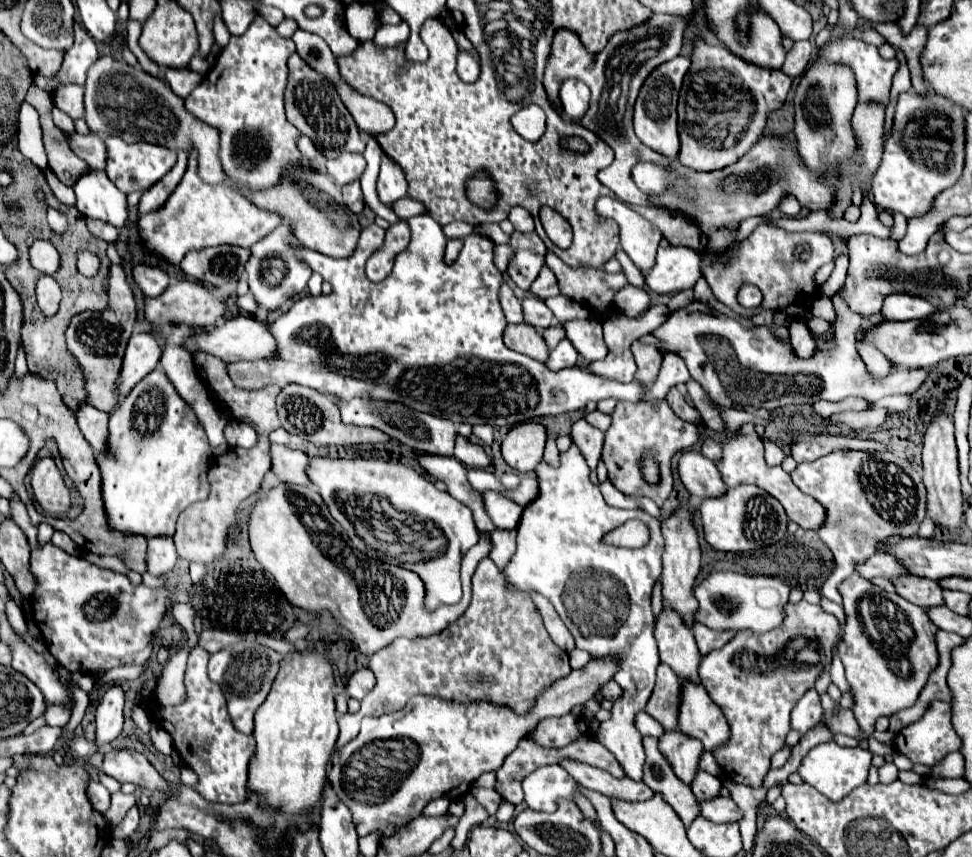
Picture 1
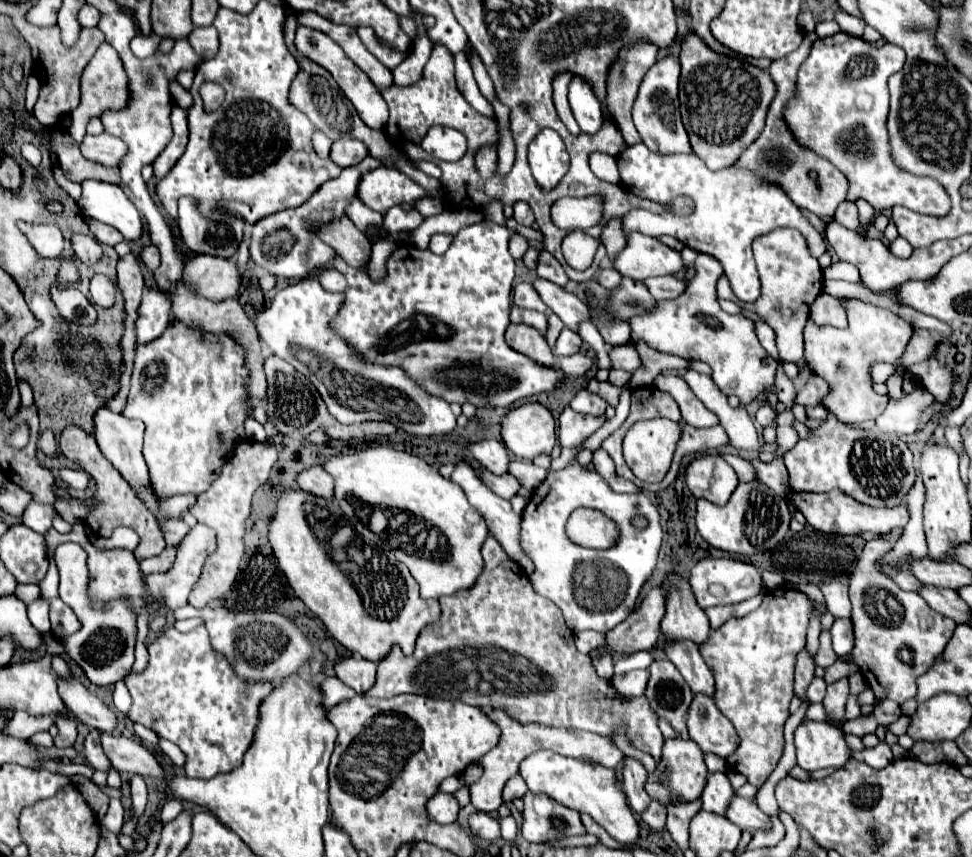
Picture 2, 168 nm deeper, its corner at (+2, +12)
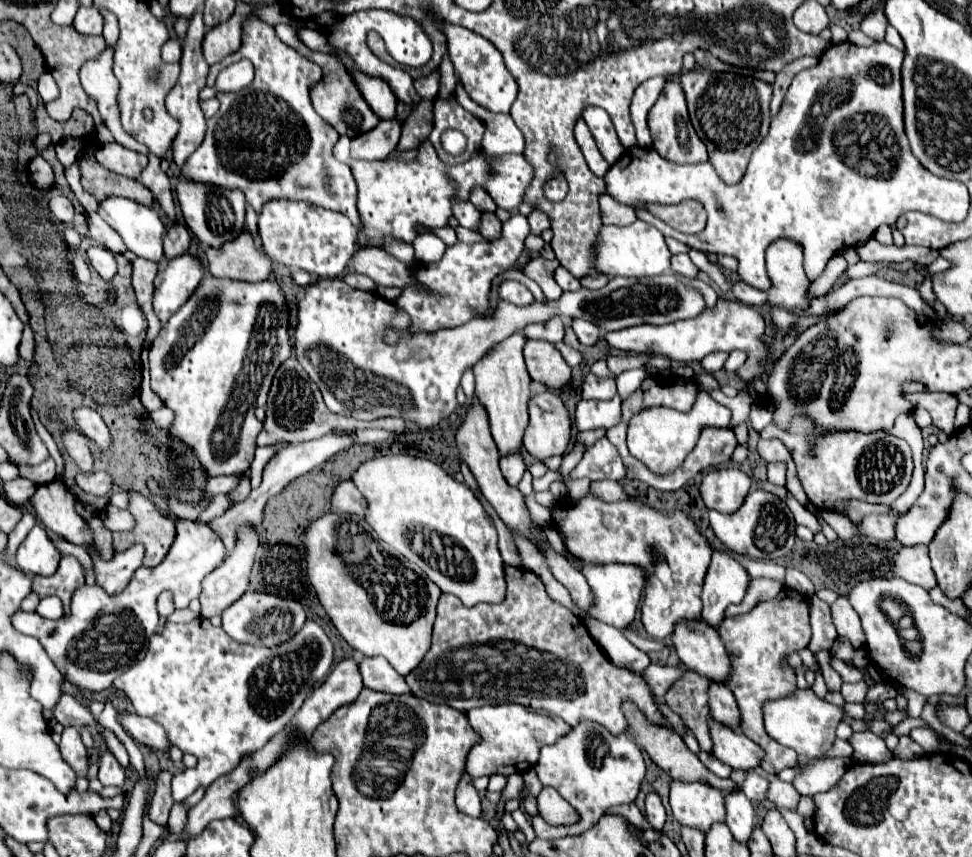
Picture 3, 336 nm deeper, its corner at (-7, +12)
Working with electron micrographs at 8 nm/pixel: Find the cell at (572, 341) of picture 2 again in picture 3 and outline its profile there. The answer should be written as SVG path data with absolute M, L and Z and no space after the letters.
M572 319L572 329L582 345L594 345L600 337L600 329L586 319Z

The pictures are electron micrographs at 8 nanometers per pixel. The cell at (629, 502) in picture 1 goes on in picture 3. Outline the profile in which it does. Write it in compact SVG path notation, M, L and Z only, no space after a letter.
M606 437L598 439L592 447L588 447L582 461L570 471L570 479L582 479L582 477L590 481L600 481L600 479L620 481L626 477L622 459L616 447Z

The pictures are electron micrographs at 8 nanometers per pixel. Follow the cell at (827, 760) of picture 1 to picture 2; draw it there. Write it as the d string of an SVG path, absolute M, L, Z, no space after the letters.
M807 721L795 731L797 765L805 771L841 769L851 759L851 747L839 727Z

